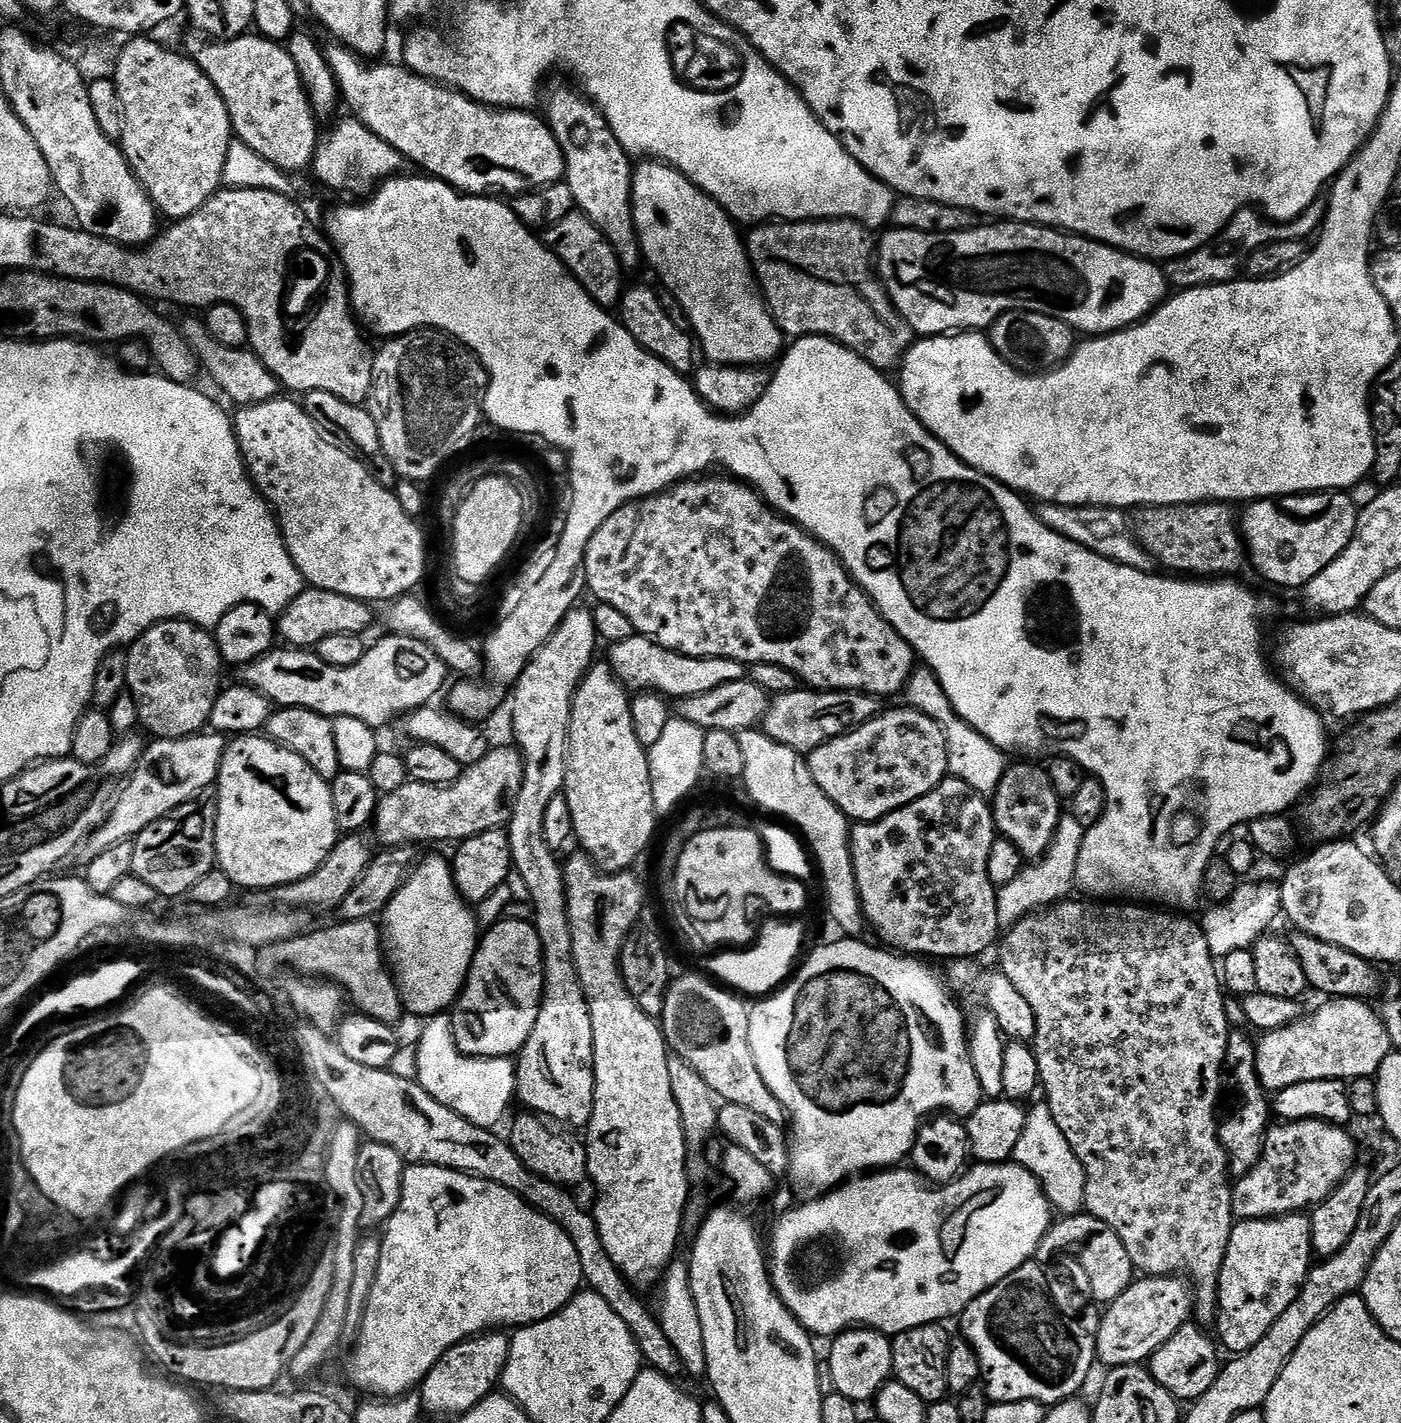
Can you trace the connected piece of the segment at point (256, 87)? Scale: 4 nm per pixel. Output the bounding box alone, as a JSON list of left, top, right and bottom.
[187,34,318,174]

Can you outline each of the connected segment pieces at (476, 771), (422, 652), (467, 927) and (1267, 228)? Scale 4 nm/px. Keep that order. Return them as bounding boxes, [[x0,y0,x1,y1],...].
[[374,746,524,848],[239,634,450,730],[382,856,478,1018],[1163,206,1322,290]]

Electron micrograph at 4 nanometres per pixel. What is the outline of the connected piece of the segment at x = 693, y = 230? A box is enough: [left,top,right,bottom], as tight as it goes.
[632,158,786,366]

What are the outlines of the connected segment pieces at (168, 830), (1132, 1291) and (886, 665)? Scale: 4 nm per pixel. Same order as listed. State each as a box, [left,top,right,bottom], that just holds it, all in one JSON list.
[[132,794,218,897],[1096,1276,1194,1370],[582,474,918,698]]

